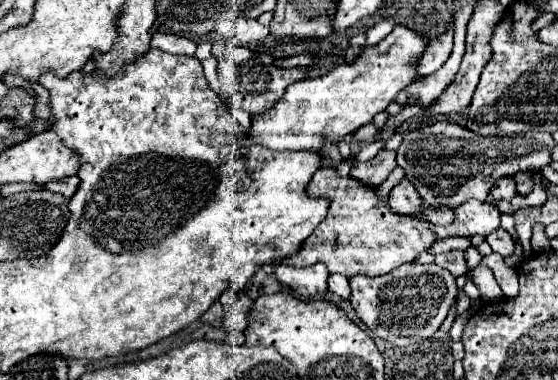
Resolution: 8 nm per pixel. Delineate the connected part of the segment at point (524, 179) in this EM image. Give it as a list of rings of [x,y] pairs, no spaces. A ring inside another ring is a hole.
[[[530,172],[514,174],[512,178],[514,178],[516,186],[518,186],[518,194],[526,196],[526,194],[530,194],[530,192],[532,192],[532,186],[534,186],[534,178],[532,178],[532,174],[530,174]]]

